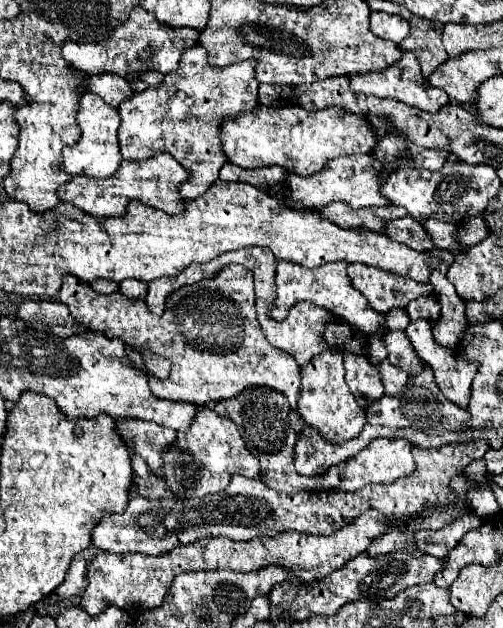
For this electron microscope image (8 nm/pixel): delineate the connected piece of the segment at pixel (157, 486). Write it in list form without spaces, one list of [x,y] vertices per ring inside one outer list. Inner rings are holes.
[[[149,473],[147,479],[141,479],[135,475],[135,489],[139,495],[147,497],[147,499],[163,499],[163,497],[175,497],[169,487],[165,485],[165,481],[153,473]]]

